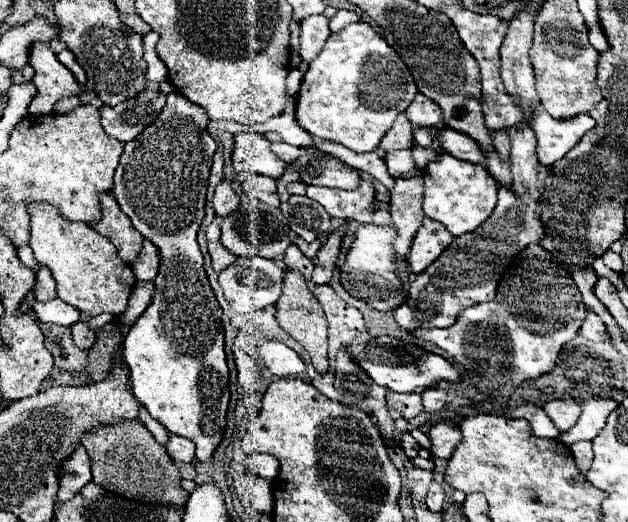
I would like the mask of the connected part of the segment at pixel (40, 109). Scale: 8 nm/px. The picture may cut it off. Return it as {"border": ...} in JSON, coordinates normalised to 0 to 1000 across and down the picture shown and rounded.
{"border":[[[54,80],[48,88],[45,123],[54,130],[51,161],[57,161],[57,184],[45,203],[48,218],[76,218],[99,184],[131,176],[131,165],[121,157],[115,138],[92,119],[76,84]]]}

